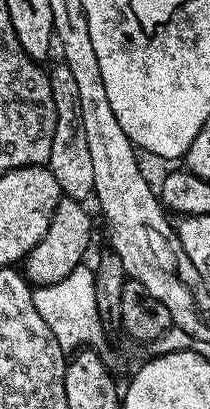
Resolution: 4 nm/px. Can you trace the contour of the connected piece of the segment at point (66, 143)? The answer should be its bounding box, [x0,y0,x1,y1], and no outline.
[48,62,96,204]

